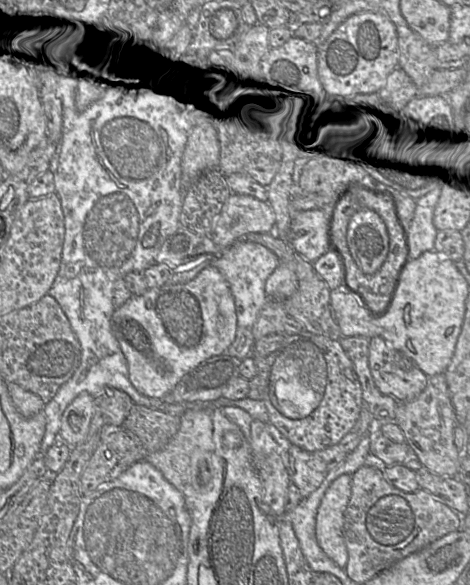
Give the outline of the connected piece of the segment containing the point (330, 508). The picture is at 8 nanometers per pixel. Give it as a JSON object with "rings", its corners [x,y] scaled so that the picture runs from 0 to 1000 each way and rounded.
{"rings":[[[730,810],[696,834],[672,879],[672,921],[691,944],[721,969],[740,961],[732,921],[732,875],[747,848],[749,814]]]}

